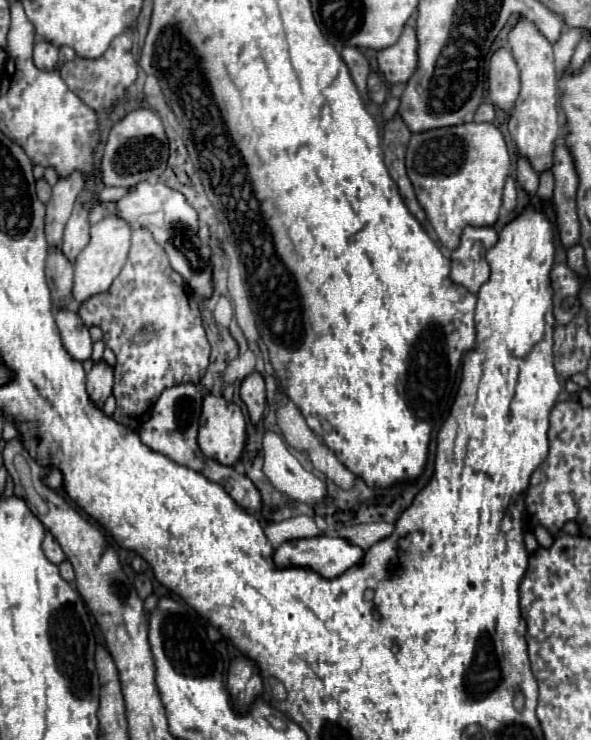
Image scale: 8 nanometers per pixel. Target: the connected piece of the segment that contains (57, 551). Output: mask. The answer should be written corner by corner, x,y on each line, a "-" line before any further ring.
51,532
45,534
45,540
43,540
43,552
45,552
45,556
47,556
53,564
61,564
61,562
65,560
65,554
63,554
61,546
57,544
57,540
53,538

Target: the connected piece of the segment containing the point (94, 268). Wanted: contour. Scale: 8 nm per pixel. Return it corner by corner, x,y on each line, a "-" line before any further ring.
111,212
109,216
105,216
103,220
99,220
97,224
91,226
91,242
83,248
83,252
79,252
79,256
75,260
73,296
79,304
95,294
109,290
111,282
117,278
117,274
121,272
121,268
127,262
129,246
131,246
131,228
115,212

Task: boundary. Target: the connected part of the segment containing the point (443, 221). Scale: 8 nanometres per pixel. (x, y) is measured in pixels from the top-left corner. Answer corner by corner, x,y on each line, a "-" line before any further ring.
469,122
413,134
407,148
407,174
419,204
439,242
455,250
465,226
493,226
499,216
503,186
511,170
505,138
491,122

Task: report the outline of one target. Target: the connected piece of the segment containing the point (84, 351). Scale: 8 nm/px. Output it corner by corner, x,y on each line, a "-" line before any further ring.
63,308
55,314
55,322
61,332
61,342
65,344
65,350
69,352
69,356
73,356
73,360
77,360
77,362
89,360
93,342
91,342
87,326
81,322
79,314
69,308

